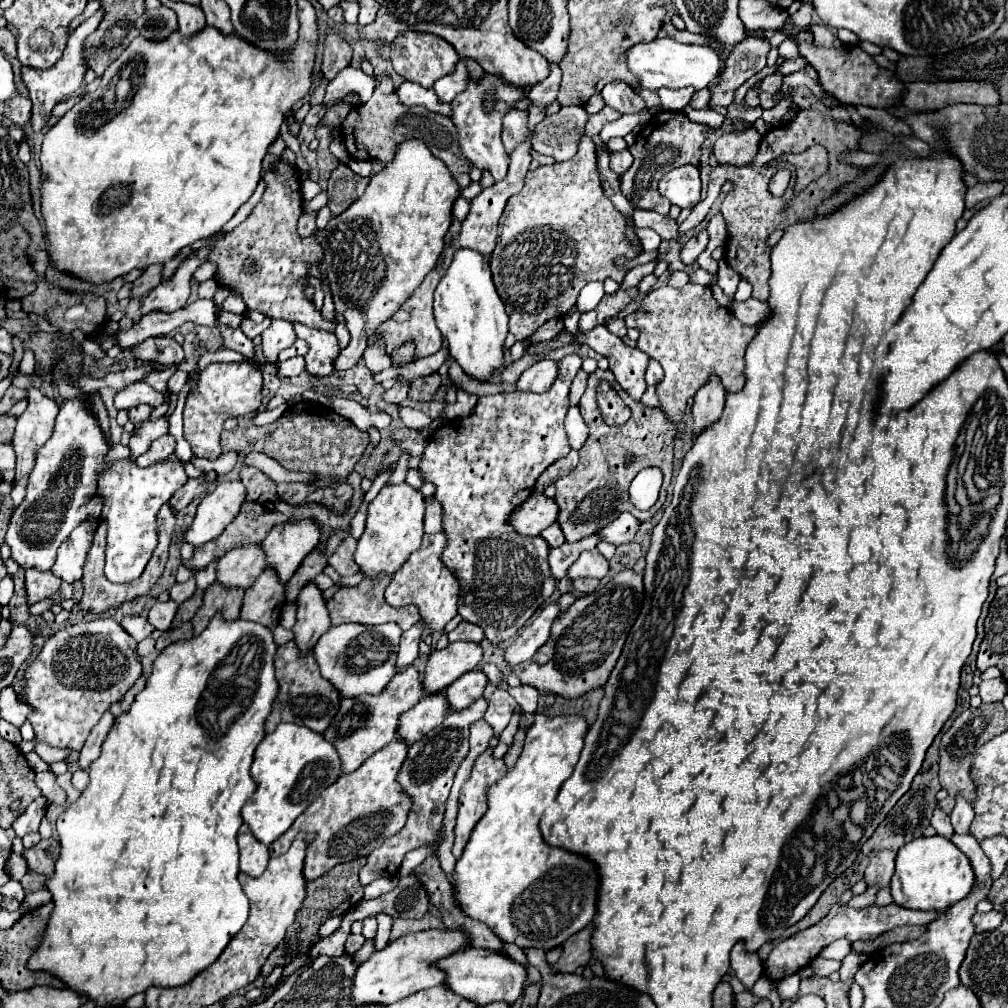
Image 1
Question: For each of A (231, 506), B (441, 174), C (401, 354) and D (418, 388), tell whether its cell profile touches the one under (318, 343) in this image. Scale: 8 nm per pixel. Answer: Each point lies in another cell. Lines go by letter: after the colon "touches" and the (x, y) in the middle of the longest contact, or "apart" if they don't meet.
A: apart
B: touches (335, 360)
C: apart
D: apart

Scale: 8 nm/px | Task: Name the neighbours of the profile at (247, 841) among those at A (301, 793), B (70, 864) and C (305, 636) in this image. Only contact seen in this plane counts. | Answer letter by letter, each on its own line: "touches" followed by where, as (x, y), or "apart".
A: touches (254, 835)
B: touches (238, 847)
C: apart

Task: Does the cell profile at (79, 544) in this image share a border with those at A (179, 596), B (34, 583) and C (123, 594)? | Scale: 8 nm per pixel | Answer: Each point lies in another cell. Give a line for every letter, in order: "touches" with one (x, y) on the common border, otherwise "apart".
A: apart
B: touches (56, 575)
C: touches (89, 550)

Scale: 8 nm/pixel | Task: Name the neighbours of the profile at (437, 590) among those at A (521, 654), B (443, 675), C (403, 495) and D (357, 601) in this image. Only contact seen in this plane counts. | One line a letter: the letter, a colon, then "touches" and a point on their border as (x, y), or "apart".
A: apart
B: apart
C: touches (409, 554)
D: touches (402, 605)

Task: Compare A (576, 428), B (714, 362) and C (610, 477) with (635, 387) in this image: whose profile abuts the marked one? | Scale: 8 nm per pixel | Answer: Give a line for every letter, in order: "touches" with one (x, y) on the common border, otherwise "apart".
A: apart
B: touches (643, 351)
C: touches (622, 387)

